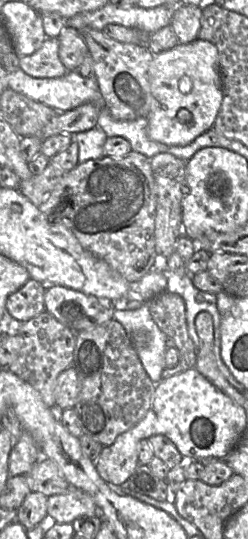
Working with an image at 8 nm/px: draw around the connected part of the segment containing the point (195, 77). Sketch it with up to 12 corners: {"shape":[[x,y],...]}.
{"shape":[[216,46],[153,56],[148,136],[185,146],[214,127]]}

